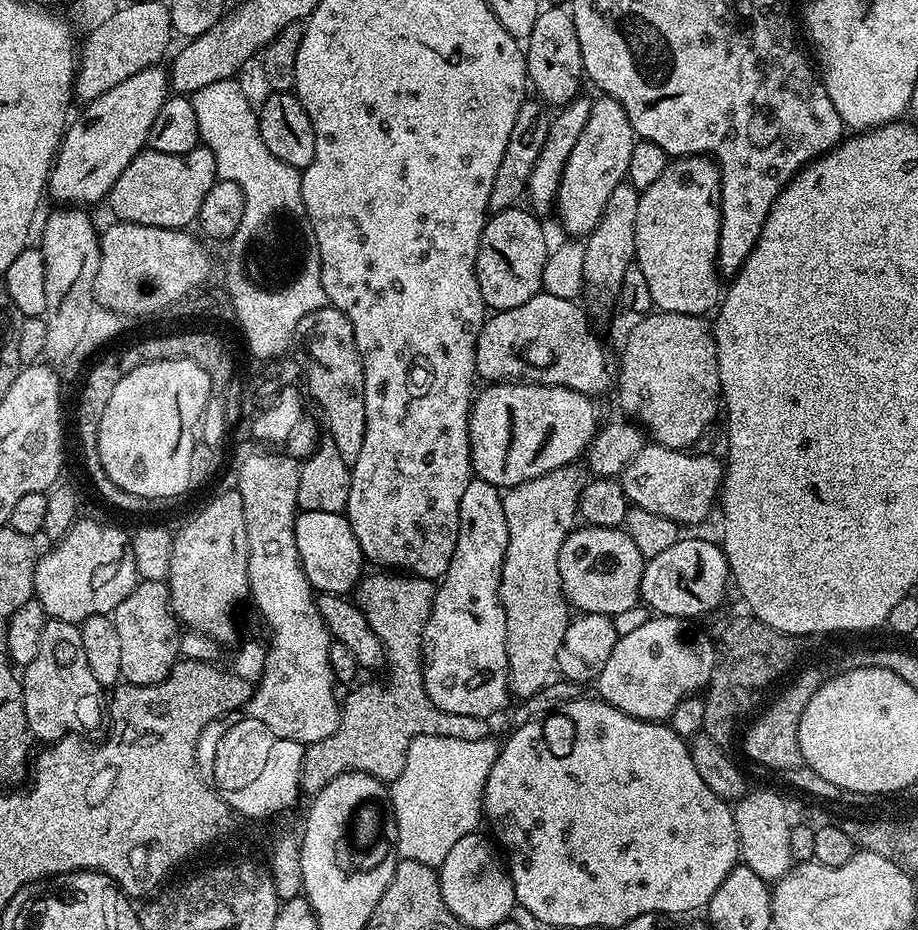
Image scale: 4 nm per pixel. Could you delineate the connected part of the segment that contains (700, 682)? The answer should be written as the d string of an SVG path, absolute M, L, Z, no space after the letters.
M653 615L638 630L617 639L614 650L602 666L602 674L594 682L599 699L605 704L622 710L622 714L630 714L639 720L667 721L674 714L680 700L687 696L697 695L701 690L707 689L712 682L712 675L718 667L718 648L704 632L691 628L687 619L678 616Z

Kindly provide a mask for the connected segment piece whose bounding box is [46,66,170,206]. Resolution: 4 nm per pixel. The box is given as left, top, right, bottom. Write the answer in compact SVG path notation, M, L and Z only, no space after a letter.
M153 66L130 74L130 78L118 82L114 90L106 90L97 100L87 101L83 105L84 113L65 127L46 189L47 195L57 200L57 205L89 206L99 200L101 203L114 182L118 182L118 174L144 151L154 117L170 95L170 76L162 69Z

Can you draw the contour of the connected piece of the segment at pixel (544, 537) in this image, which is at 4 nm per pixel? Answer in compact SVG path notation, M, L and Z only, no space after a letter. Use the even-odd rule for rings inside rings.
M579 463L567 464L558 470L550 470L550 474L530 478L530 482L522 482L503 493L508 541L506 542L506 558L502 562L502 582L504 584L502 610L506 614L508 682L513 697L536 696L552 679L557 679L558 676L556 666L558 650L570 619L570 605L564 599L563 590L560 589L558 554L562 550L562 542L566 542L568 533L578 524L580 489L586 483L585 469L583 467L580 469L580 467ZM552 616L556 616L556 620L560 620L560 624L552 624ZM516 620L548 620L548 624L516 624Z

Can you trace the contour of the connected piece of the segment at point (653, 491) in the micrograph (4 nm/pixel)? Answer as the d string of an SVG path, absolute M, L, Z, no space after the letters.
M655 442L645 443L645 446L624 468L618 476L622 490L626 494L629 505L650 510L650 514L658 514L662 518L670 518L674 523L700 524L712 512L712 503L717 503L722 492L725 465L720 464L712 456L691 456L693 453L678 448L667 448Z

